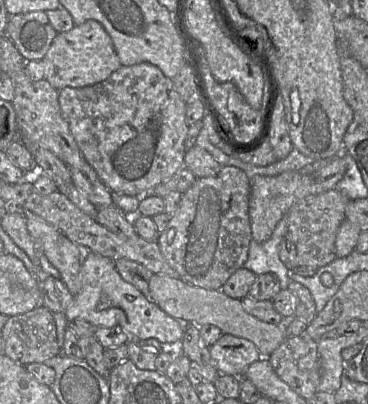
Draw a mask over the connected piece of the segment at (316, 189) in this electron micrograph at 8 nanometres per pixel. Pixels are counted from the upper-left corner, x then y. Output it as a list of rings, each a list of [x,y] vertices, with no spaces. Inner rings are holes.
[[[343,157],[317,160],[296,171],[283,172],[276,176],[255,176],[251,178],[249,217],[252,240],[262,243],[268,240],[280,219],[297,201],[336,188],[347,170]]]

